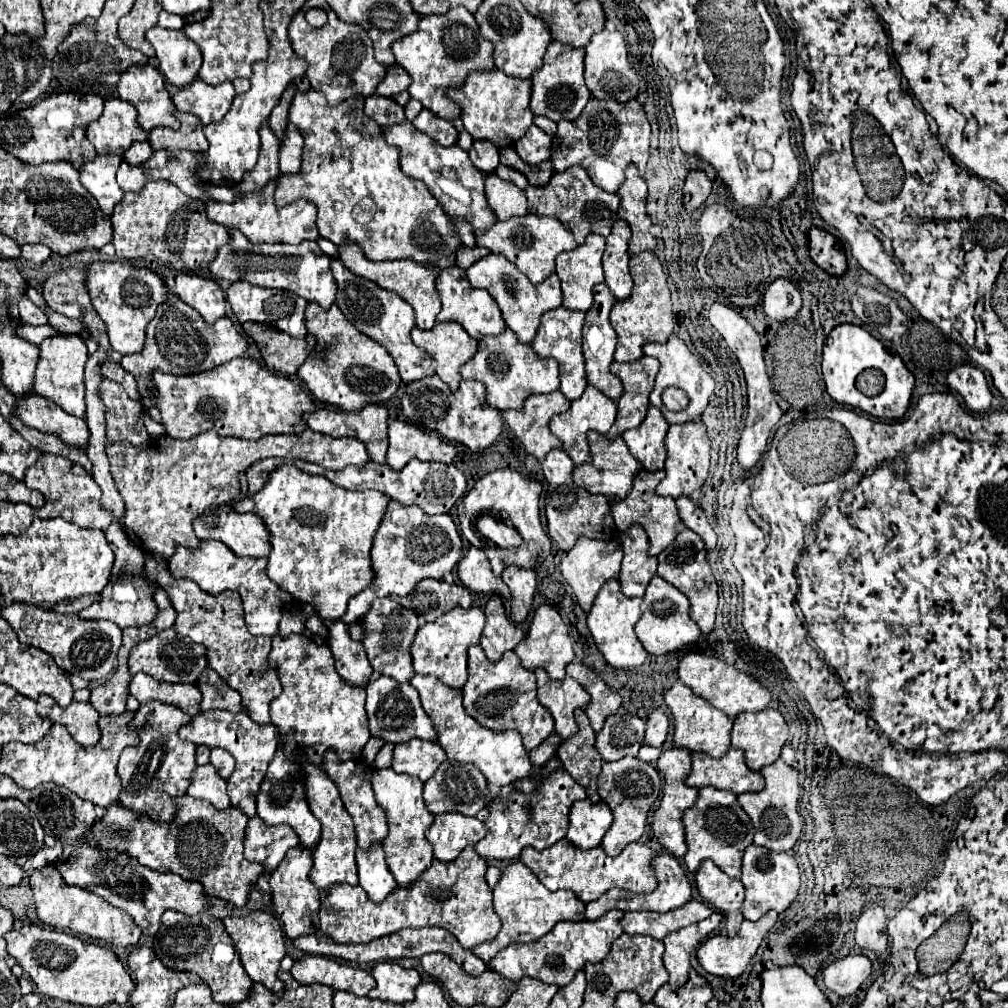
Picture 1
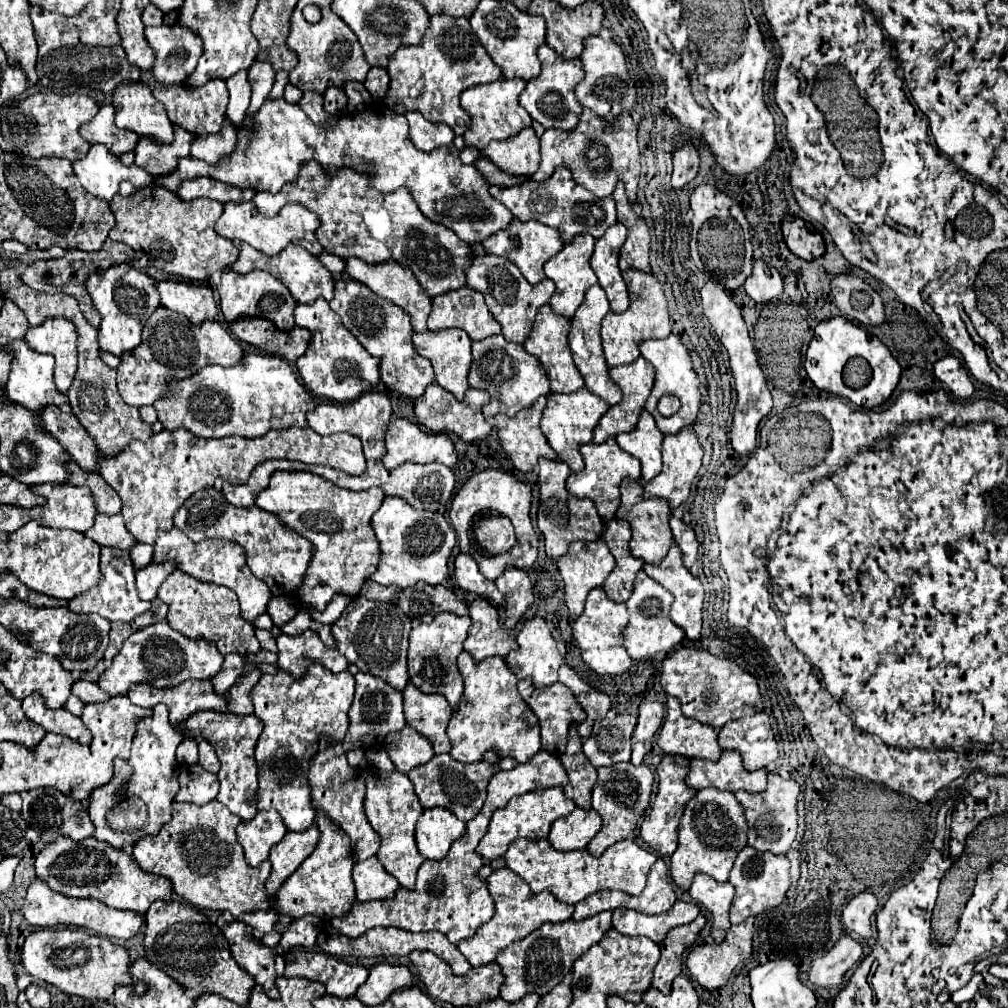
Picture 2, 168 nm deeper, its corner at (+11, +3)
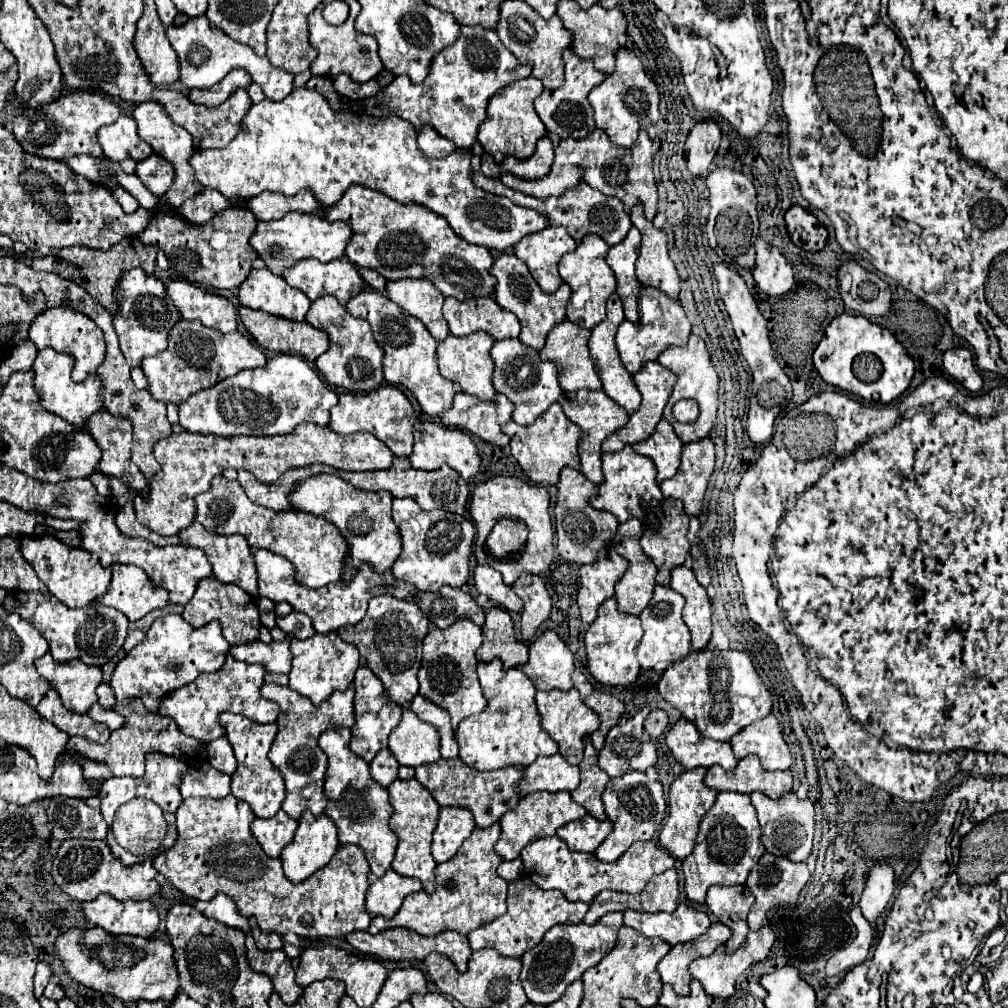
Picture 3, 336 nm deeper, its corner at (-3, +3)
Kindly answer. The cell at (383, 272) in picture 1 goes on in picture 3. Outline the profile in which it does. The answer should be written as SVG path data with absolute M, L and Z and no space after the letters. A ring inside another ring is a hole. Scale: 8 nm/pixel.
M408 278L388 282L386 292L392 302L404 308L410 316L418 318L438 342L442 342L450 334L448 324L442 316L444 296L440 294L440 290L436 290L436 286L430 280Z

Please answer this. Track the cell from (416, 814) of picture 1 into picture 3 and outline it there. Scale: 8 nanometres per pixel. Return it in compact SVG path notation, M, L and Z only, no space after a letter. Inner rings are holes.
M414 778L392 782L392 786L388 786L388 792L390 792L390 804L394 808L394 812L390 816L390 828L398 836L398 850L392 860L392 870L400 876L418 878L422 882L424 890L432 892L436 862L430 854L430 846L432 846L432 832L438 824L440 806L432 798L432 794L424 786L420 786L420 782L416 782Z

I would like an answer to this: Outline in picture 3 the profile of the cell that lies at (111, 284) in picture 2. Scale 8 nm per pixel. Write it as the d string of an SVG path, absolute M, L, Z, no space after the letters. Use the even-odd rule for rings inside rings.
M132 268L122 276L120 288L116 292L120 308L114 316L114 328L120 338L120 348L128 366L140 366L142 358L156 356L158 352L166 350L168 334L172 332L172 326L180 320L174 302L170 298L164 300L166 296L168 294L164 284L156 276L148 276L142 268Z

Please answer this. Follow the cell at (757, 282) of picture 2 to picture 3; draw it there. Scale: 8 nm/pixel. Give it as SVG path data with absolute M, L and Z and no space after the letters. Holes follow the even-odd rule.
M756 240L756 266L752 276L758 288L768 296L782 296L794 286L794 274L790 262L766 240Z

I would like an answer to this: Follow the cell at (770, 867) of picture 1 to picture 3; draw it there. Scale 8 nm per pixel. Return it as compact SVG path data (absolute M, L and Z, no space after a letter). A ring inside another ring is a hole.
M764 854L760 858L760 862L752 868L752 872L748 874L748 880L746 880L746 886L748 890L754 894L756 902L748 914L748 926L750 930L760 930L762 926L768 926L768 920L766 920L766 912L778 904L796 904L798 900L798 894L800 890L804 888L804 884L808 882L810 878L810 872L806 868L804 862L790 862L788 858L776 858L772 854Z

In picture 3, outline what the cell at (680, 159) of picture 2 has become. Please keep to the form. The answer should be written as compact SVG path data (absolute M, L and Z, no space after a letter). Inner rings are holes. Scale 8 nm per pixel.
M714 120L698 122L686 140L686 162L692 176L704 174L720 146L720 126Z

